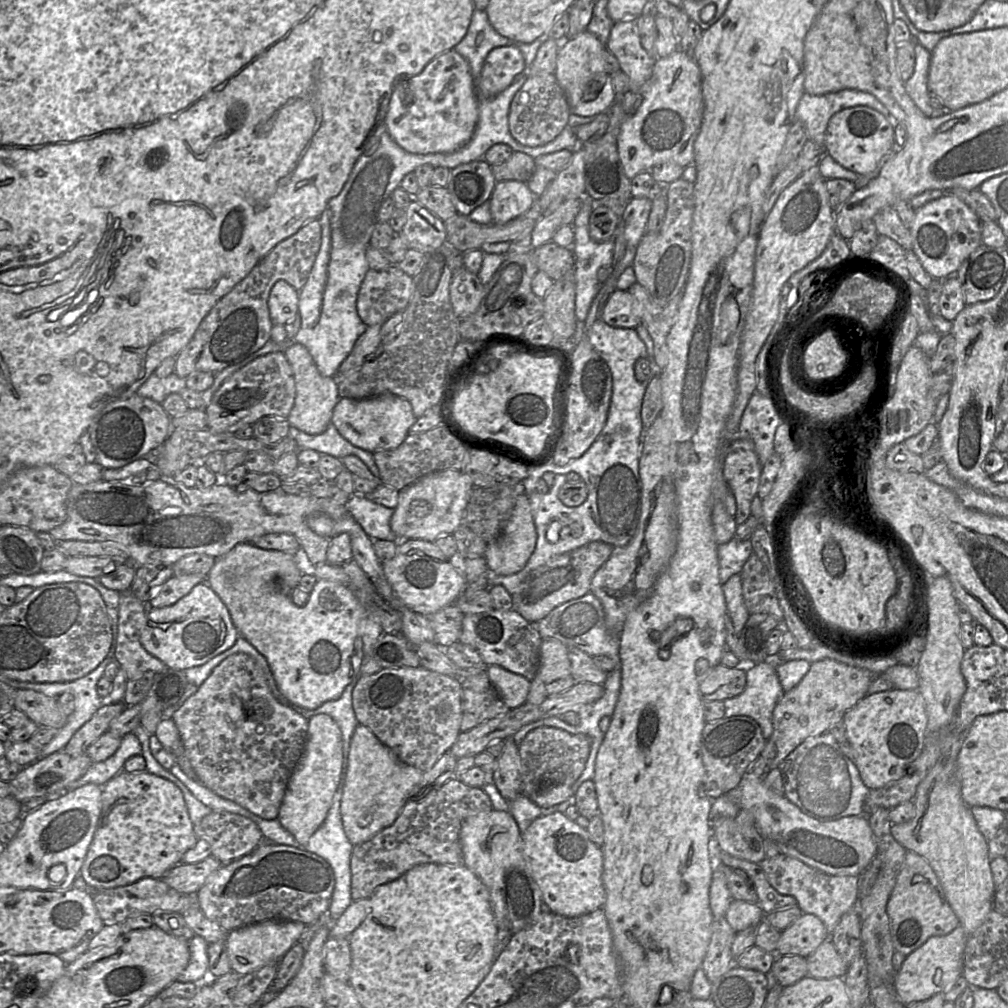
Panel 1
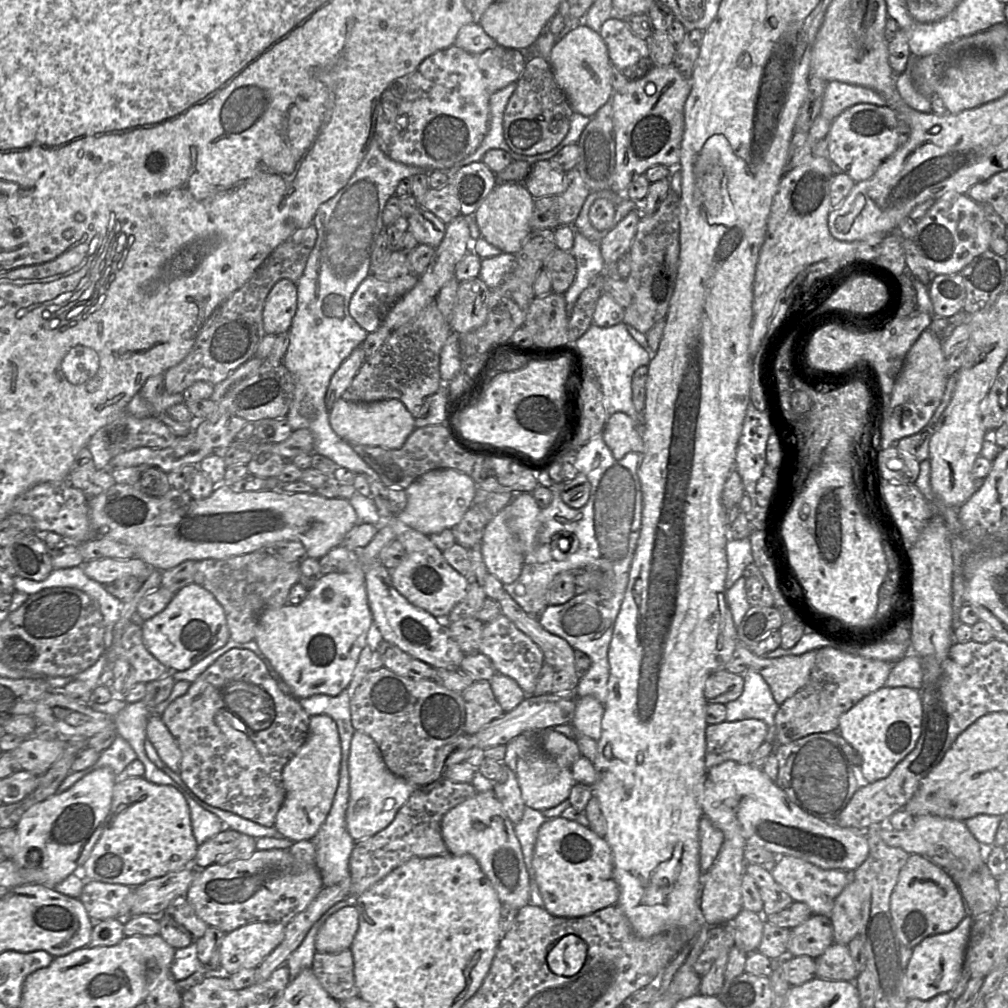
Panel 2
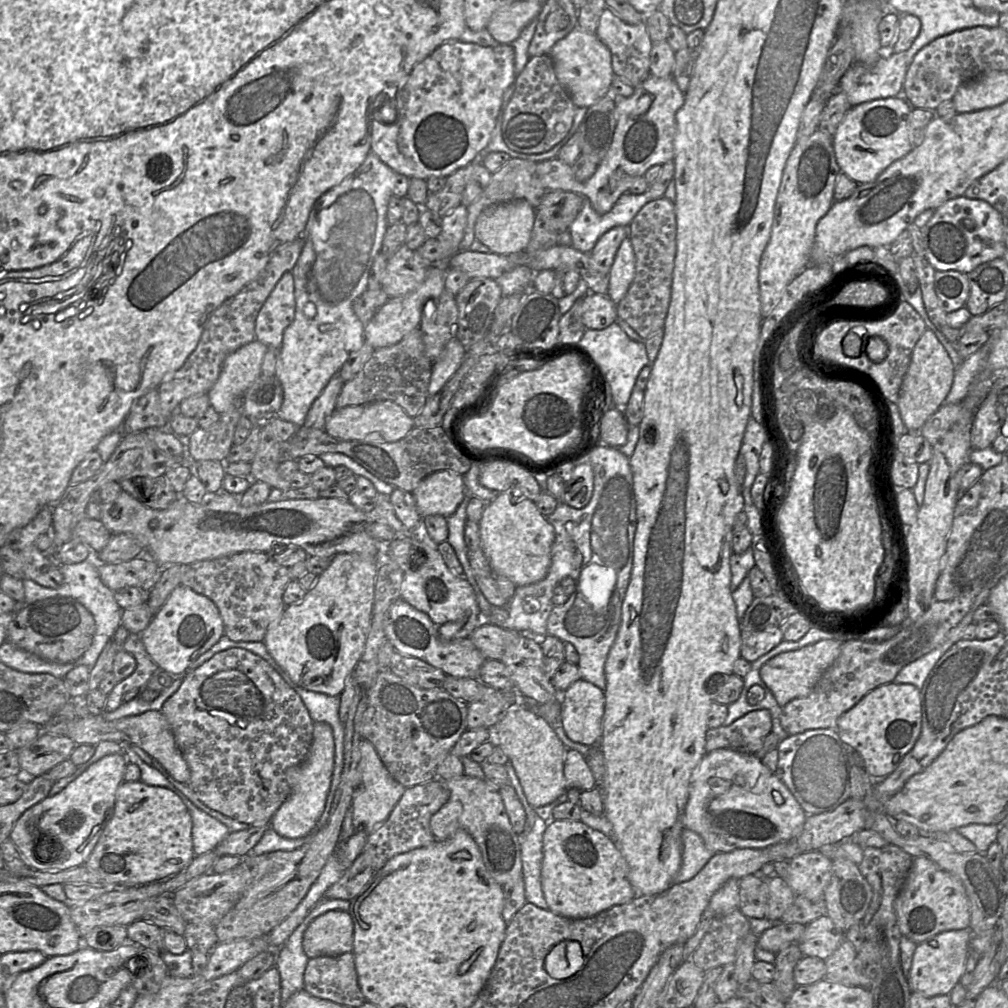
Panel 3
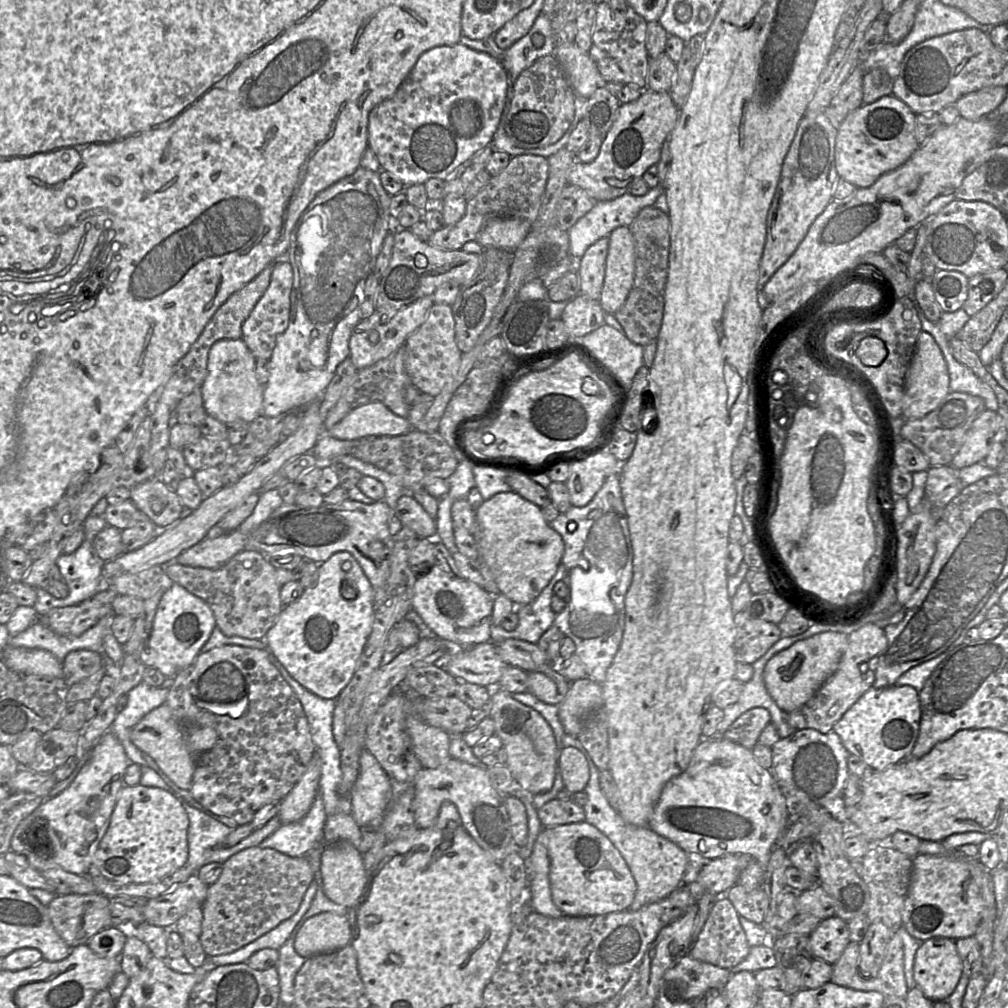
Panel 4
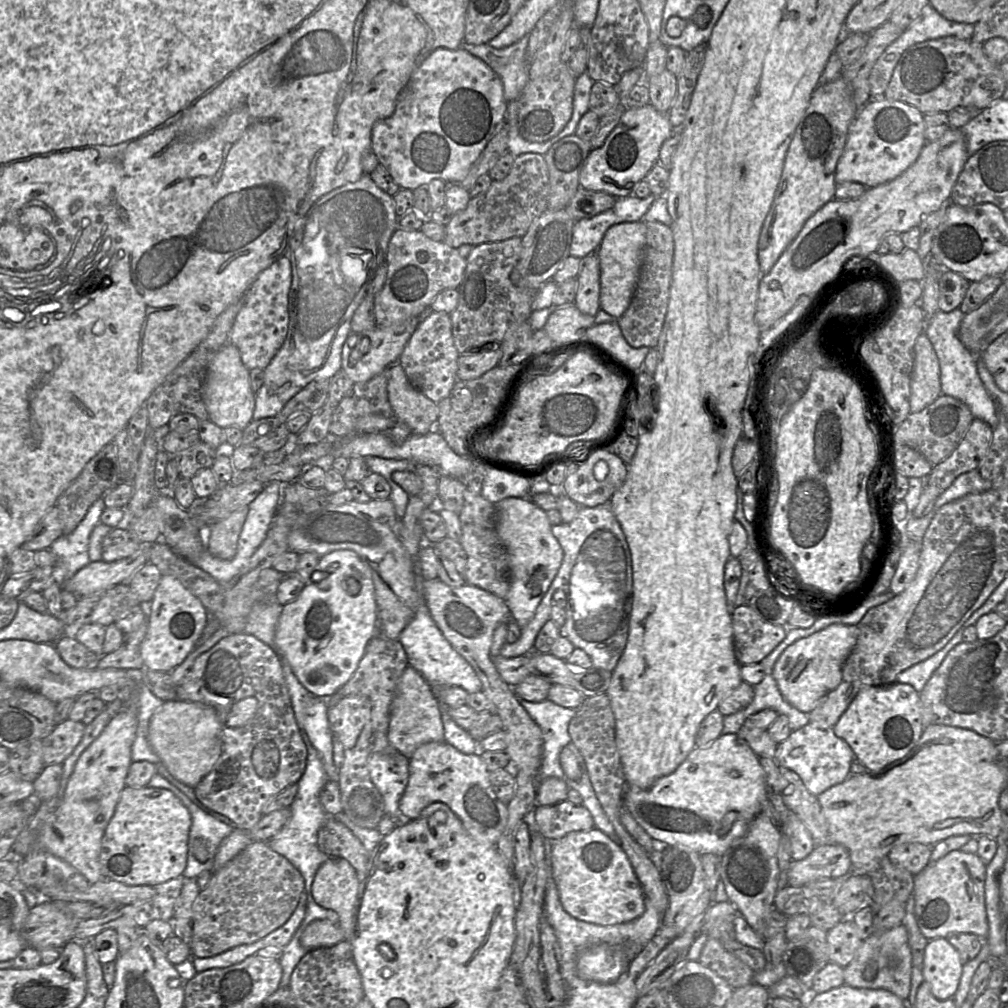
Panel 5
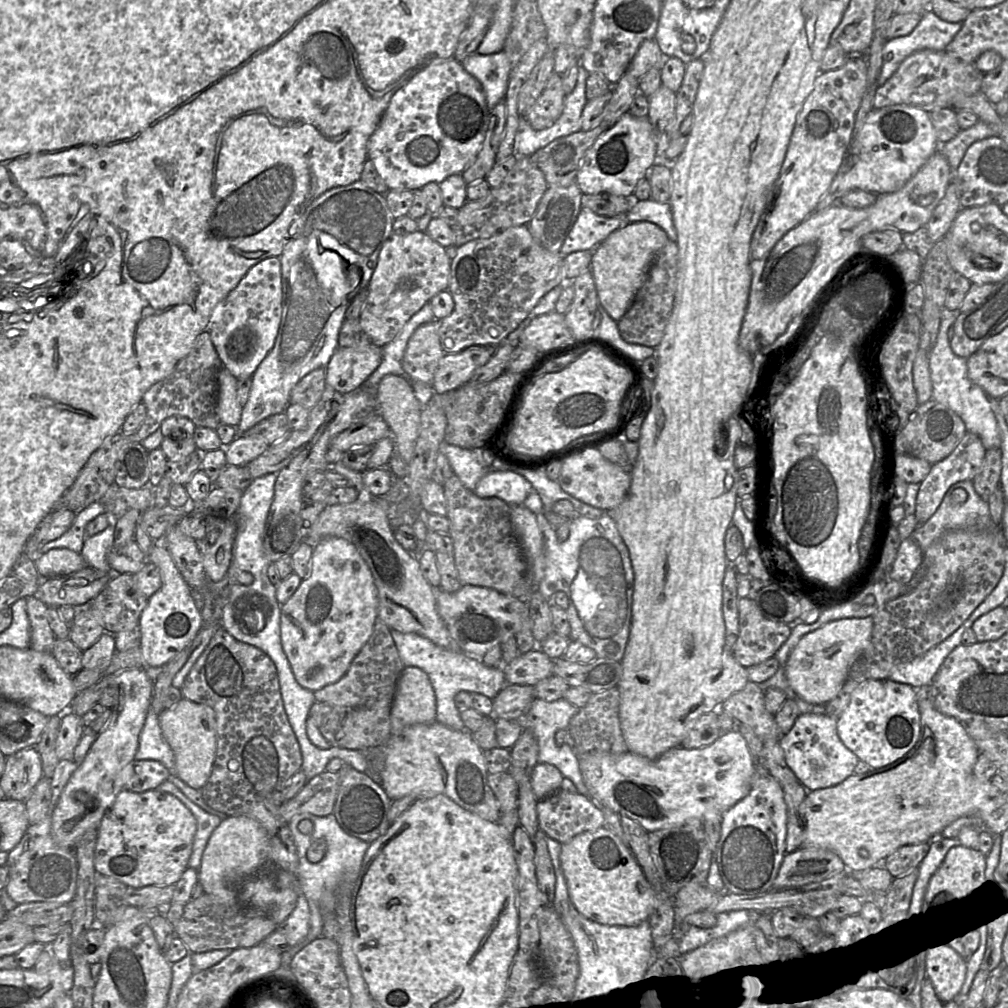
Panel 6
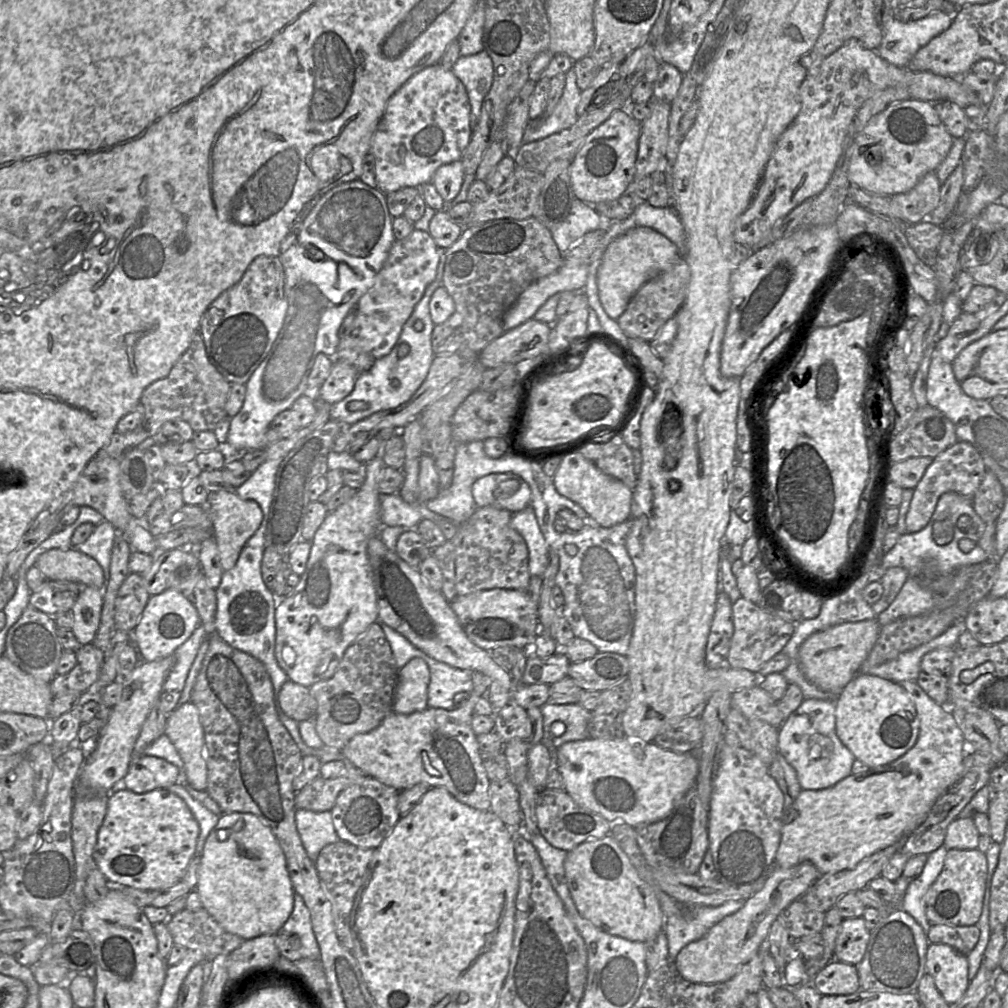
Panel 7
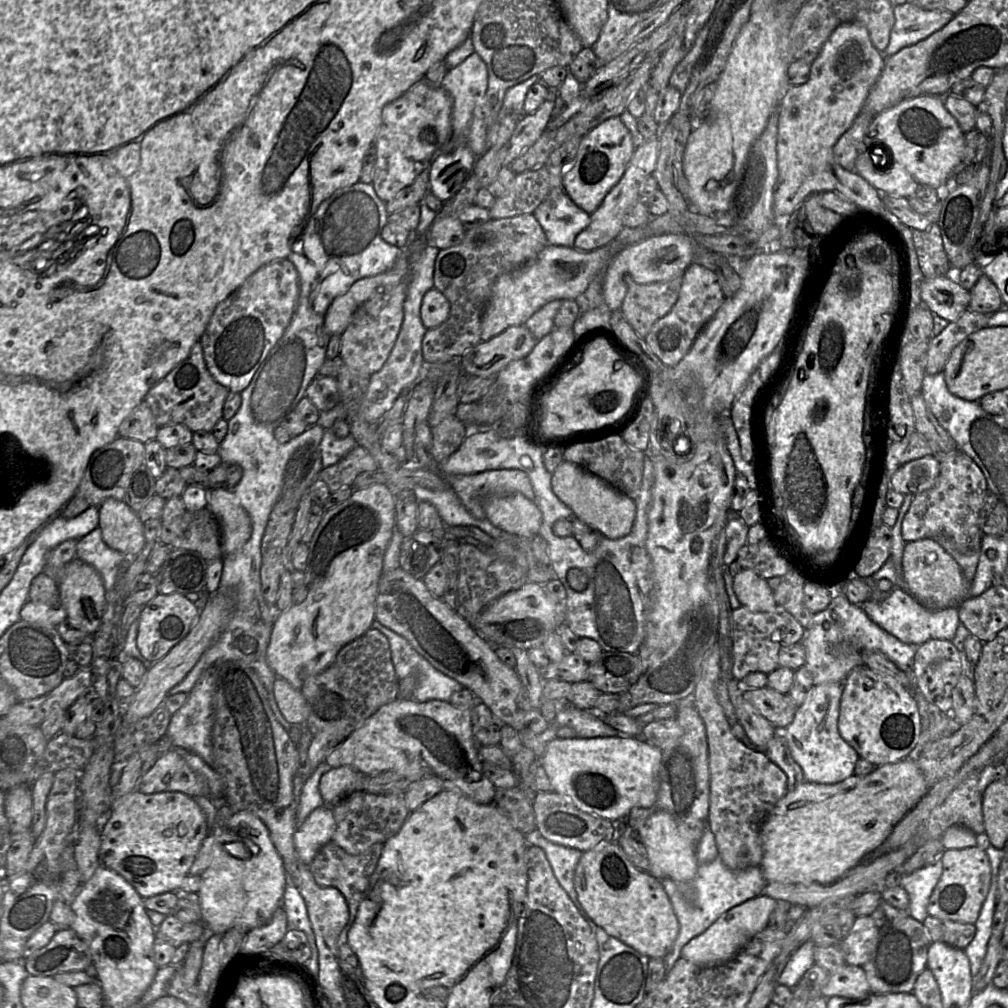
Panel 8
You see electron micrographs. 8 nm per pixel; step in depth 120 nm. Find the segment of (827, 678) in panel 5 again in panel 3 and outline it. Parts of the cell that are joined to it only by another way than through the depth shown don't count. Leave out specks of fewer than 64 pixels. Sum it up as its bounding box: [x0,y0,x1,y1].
[760,639,842,707]

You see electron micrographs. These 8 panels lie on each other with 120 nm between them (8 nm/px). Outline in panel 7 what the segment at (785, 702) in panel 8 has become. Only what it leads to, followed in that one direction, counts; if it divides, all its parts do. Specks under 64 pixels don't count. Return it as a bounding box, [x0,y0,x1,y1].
[731,683,785,731]

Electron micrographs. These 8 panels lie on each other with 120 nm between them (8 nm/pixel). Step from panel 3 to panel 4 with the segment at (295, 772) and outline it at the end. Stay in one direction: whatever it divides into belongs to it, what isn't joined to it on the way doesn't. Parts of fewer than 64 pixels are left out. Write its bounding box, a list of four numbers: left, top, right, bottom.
[278,753,321,824]

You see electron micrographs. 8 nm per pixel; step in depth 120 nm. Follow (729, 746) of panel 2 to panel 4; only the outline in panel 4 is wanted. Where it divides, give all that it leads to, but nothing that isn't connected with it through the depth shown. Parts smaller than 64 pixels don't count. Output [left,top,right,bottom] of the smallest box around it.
[717,707,770,750]

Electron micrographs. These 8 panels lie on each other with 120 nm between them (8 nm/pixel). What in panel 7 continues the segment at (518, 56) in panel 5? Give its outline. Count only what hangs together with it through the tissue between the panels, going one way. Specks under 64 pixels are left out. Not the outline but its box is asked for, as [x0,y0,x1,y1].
[451,50,493,131]

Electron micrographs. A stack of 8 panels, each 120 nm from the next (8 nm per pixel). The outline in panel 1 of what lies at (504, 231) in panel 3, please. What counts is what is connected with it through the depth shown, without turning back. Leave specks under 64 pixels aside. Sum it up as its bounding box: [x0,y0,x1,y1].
[489,180,535,224]

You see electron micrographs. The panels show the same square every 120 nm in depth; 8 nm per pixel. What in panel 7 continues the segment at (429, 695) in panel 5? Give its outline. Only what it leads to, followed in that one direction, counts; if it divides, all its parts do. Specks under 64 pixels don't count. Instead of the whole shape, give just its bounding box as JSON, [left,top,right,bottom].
[393,658,430,715]

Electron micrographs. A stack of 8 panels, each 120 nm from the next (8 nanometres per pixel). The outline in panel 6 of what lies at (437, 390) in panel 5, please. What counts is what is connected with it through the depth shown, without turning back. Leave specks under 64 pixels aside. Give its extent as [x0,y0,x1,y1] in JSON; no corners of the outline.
[402,321,445,385]

